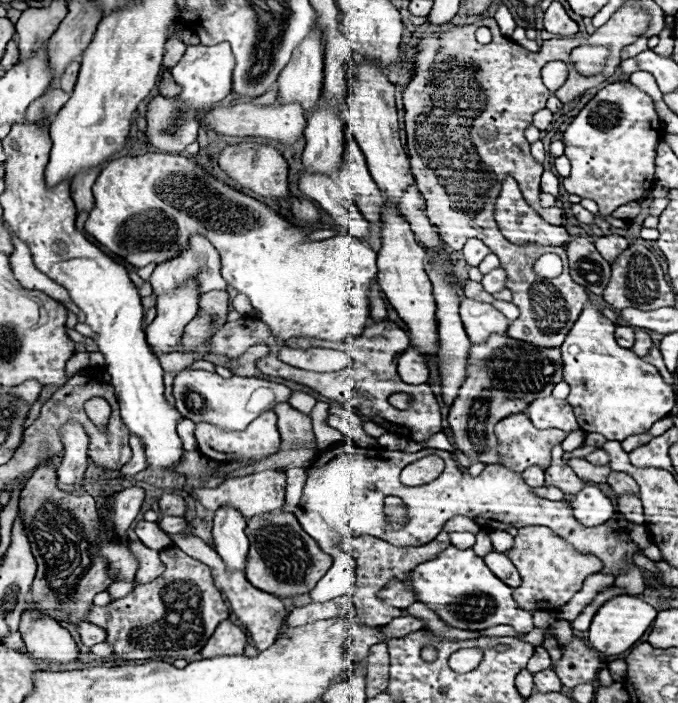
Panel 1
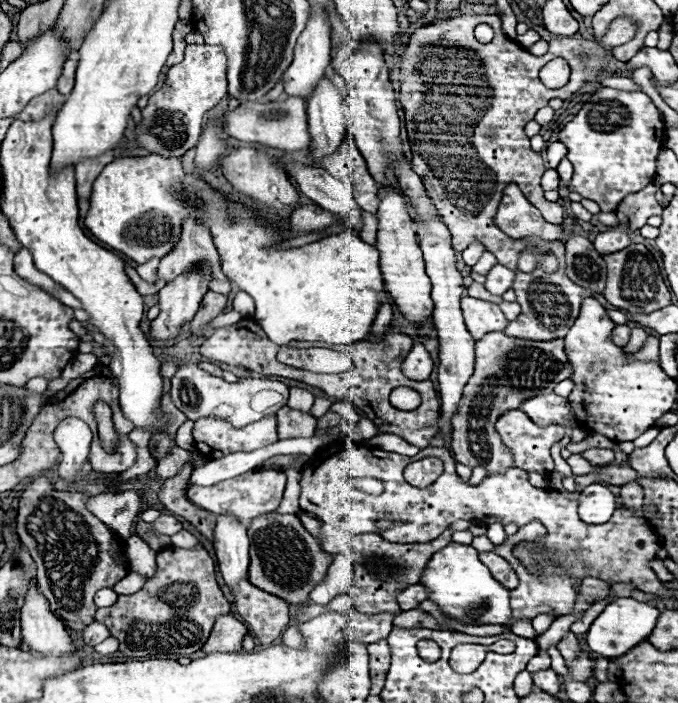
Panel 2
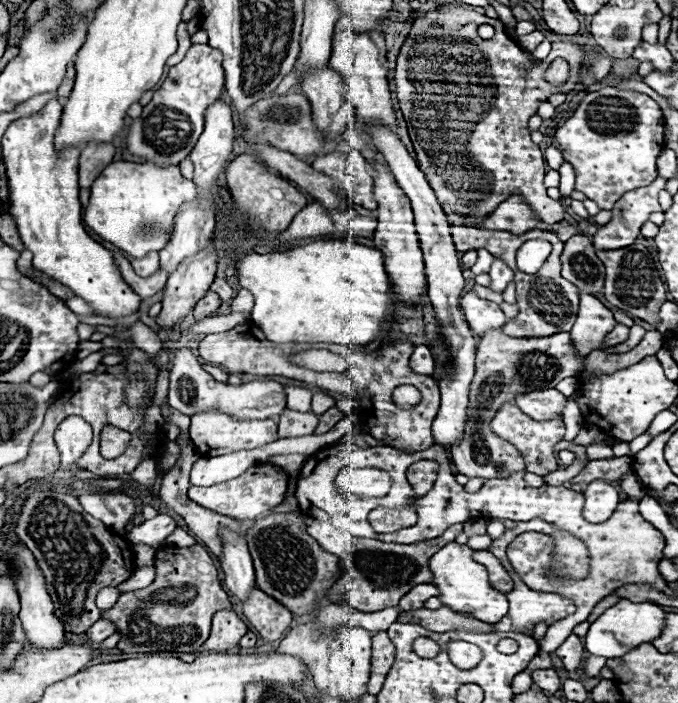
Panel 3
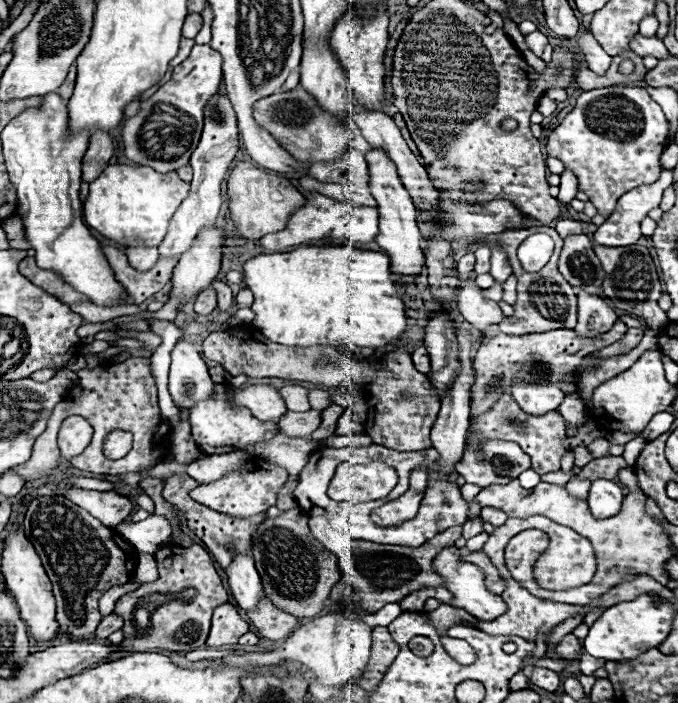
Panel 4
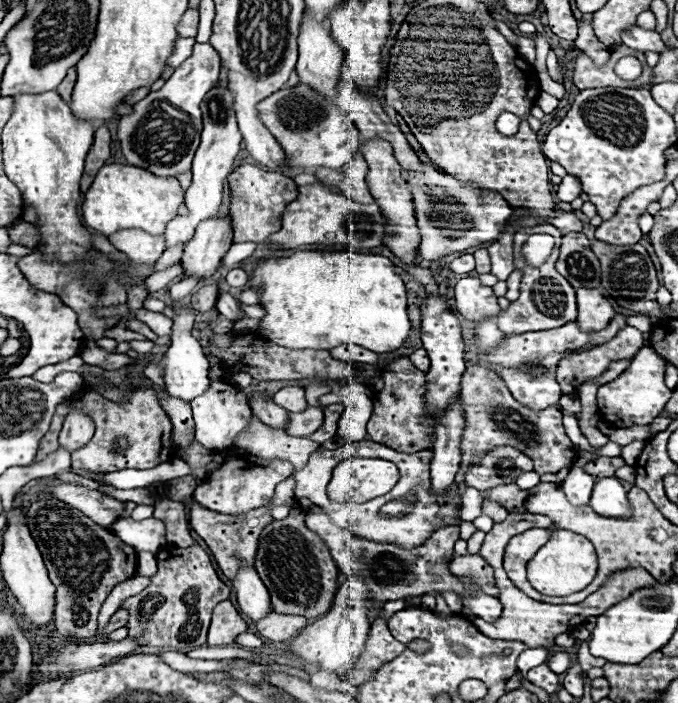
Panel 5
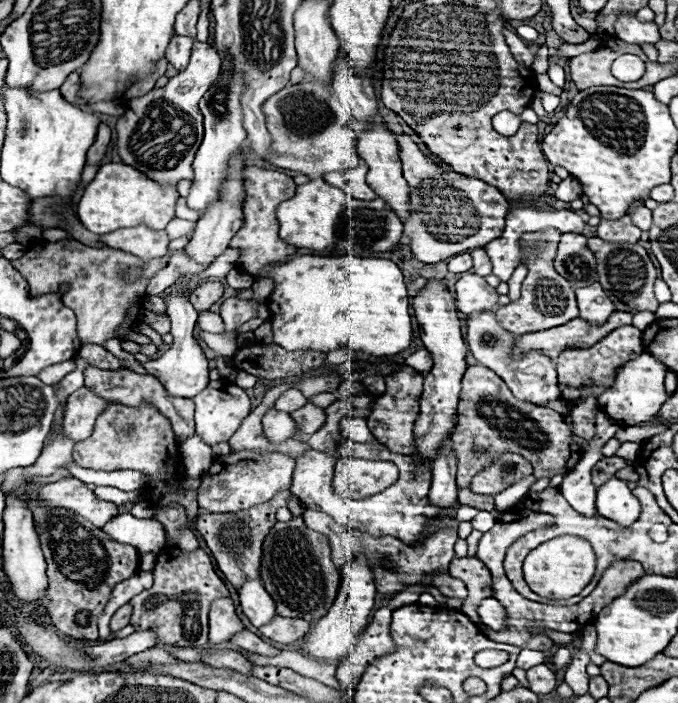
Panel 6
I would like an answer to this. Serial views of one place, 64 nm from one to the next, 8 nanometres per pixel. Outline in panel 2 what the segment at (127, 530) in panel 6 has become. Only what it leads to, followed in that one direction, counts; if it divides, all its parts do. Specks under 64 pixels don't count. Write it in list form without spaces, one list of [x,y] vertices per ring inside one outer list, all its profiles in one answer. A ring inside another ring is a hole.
[[[160,516],[156,520],[156,524],[152,526],[152,530],[160,532],[160,534],[166,534],[166,536],[172,536],[172,534],[182,530],[182,524],[174,516]]]

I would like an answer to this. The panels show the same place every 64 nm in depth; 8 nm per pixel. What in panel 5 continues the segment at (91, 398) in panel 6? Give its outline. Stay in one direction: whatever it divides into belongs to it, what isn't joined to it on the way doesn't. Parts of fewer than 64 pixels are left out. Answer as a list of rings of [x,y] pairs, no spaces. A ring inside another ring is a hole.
[[[70,412],[60,430],[60,446],[68,448],[68,452],[74,452],[76,448],[82,448],[84,444],[88,444],[92,436],[94,436],[92,418],[82,412]]]

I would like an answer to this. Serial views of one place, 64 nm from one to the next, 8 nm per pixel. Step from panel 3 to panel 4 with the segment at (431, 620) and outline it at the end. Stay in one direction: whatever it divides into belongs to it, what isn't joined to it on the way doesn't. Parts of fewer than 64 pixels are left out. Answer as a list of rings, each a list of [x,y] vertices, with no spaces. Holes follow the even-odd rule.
[[[440,604],[436,610],[426,612],[424,616],[428,616],[432,620],[432,624],[436,626],[438,632],[446,632],[452,624],[470,624],[470,626],[478,626],[478,620],[474,616],[470,616],[464,610],[456,610],[454,606],[448,604]]]

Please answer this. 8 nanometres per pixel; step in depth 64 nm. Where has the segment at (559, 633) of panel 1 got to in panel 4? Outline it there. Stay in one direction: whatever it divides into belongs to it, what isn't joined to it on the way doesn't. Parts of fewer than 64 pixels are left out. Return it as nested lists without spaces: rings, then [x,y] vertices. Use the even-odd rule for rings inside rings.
[[[568,634],[568,636],[562,638],[560,646],[556,648],[556,654],[558,654],[560,658],[564,658],[566,664],[572,664],[572,662],[578,660],[580,654],[582,654],[582,642],[580,642],[574,634]]]

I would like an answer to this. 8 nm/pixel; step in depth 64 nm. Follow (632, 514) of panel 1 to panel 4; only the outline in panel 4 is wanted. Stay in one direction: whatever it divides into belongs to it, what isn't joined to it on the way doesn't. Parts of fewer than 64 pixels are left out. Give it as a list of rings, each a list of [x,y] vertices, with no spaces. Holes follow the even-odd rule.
[[[624,468],[624,470],[618,474],[618,480],[620,480],[620,482],[622,482],[622,486],[624,486],[624,488],[628,488],[630,492],[640,490],[640,486],[636,484],[636,474],[634,474],[634,470],[632,470],[632,468]]]

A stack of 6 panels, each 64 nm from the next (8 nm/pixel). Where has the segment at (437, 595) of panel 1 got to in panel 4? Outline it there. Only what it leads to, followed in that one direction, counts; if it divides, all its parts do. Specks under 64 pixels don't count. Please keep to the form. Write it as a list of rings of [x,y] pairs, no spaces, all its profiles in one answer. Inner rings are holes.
[[[448,546],[434,560],[436,572],[440,572],[440,576],[444,576],[444,588],[452,594],[452,606],[466,610],[468,614],[472,614],[472,616],[476,616],[478,620],[484,620],[484,622],[496,620],[498,616],[502,616],[502,604],[506,604],[506,602],[502,600],[502,596],[488,592],[488,588],[484,584],[482,568],[476,568],[474,564],[462,562],[464,554],[466,554],[464,548]]]

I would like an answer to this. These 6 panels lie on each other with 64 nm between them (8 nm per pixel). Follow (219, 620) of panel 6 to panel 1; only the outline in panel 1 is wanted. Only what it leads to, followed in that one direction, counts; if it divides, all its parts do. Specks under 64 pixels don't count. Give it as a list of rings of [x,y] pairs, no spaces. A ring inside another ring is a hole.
[[[224,620],[208,644],[202,648],[204,658],[212,656],[232,656],[232,654],[244,654],[244,648],[248,644],[248,636],[230,620]]]

